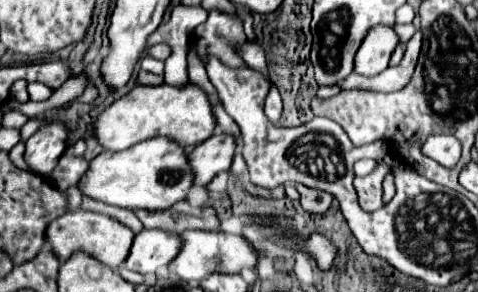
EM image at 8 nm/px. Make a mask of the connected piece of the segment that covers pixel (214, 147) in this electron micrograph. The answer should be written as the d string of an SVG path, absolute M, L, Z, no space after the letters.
M215 132L211 138L187 152L187 166L195 186L207 186L219 172L229 170L237 140L233 136Z

